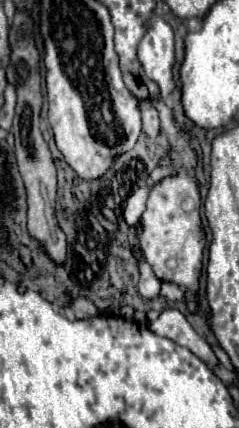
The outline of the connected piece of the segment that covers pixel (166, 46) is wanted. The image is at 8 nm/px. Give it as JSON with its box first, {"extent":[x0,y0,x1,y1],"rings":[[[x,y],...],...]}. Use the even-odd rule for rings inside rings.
{"extent":[138,17,176,99],"rings":[[[160,17],[150,19],[150,29],[138,47],[138,59],[142,61],[146,77],[158,83],[160,93],[166,99],[176,89],[172,75],[176,57],[174,57],[174,33],[164,19]]]}

